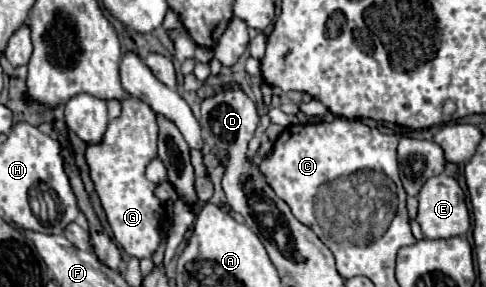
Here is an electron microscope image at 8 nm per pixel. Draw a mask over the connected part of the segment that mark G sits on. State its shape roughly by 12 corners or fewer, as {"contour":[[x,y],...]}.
{"contour":[[122,102],[86,150],[114,240],[134,258],[160,244],[162,204],[144,168],[158,124]]}

